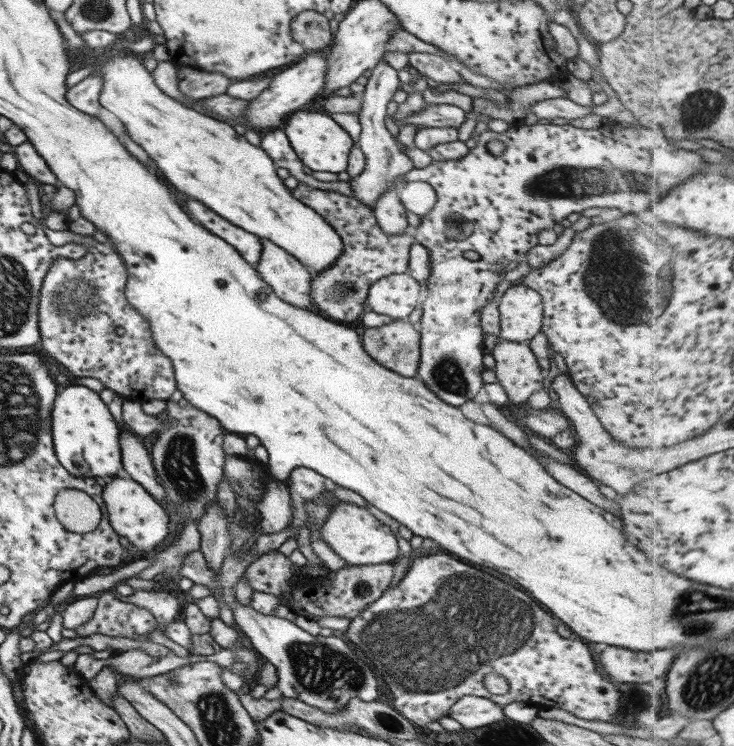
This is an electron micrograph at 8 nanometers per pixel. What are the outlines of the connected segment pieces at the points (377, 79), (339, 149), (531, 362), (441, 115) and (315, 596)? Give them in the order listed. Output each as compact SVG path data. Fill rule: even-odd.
M384 58L371 71L372 75L367 79L366 88L360 95L362 98L362 109L360 109L359 113L361 133L358 143L365 154L365 167L357 177L350 179L348 183L352 189L353 196L362 204L373 209L381 194L393 182L397 183L401 176L410 172L414 168L414 164L410 157L398 147L397 140L392 137L384 121L386 120L388 103L395 99L397 90L401 88L399 73L393 67L390 67L384 61Z
M303 110L294 112L282 124L282 129L287 134L294 152L308 168L313 171L333 172L334 174L347 170L349 152L355 141L344 128L332 119L332 114Z
M501 339L490 353L495 358L497 381L502 385L512 402L516 404L524 403L532 396L533 392L543 388L542 381L544 380L545 372L538 364L537 358L528 342L521 343Z
M429 104L422 112L408 116L400 122L396 122L400 128L406 124L416 124L426 127L454 127L459 126L466 120L467 113L452 106L452 104Z
M270 551L250 564L242 579L255 592L276 595L297 614L320 619L325 616L343 616L349 621L382 596L395 574L391 563L348 565L336 571L328 570L326 576L314 578L314 580L304 580L300 573L301 567L297 567L289 557L277 551Z

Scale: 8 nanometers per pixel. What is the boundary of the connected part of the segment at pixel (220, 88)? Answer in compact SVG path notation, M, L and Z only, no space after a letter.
M188 66L178 69L178 86L180 92L187 98L194 100L210 99L226 92L232 80L218 74L218 72L206 72Z

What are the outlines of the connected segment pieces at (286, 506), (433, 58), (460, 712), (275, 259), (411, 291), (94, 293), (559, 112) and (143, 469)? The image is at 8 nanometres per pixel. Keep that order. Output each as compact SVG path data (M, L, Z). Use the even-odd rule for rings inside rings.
M273 480L268 484L267 491L258 502L258 512L261 515L259 528L261 534L276 534L289 526L290 493L285 482Z
M422 51L411 52L408 54L409 66L416 68L420 74L432 78L436 82L439 82L439 87L443 84L456 84L461 82L461 74L454 69L454 65L447 61L445 58L442 58L440 55L425 53Z
M463 695L451 706L447 716L460 723L463 728L482 728L504 721L503 706L490 700L474 695Z
M261 240L260 260L254 266L260 278L267 282L278 298L298 308L310 310L310 285L313 273L296 257L270 240Z
M391 274L377 280L367 296L369 310L394 319L406 318L423 299L423 288L412 275Z
M93 236L83 237L87 253L79 259L58 257L52 261L43 278L39 309L39 333L42 348L74 376L98 378L106 388L117 392L126 400L148 402L165 400L177 391L172 361L156 346L150 323L129 302L125 295L127 266L112 248L112 244L96 242Z
M552 98L542 100L530 107L528 114L534 114L540 121L569 121L588 116L594 110L594 106L582 106L575 104L568 98Z
M124 428L119 437L123 468L132 477L131 480L138 482L158 503L162 502L166 498L166 491L158 482L152 458L142 439L144 436Z

